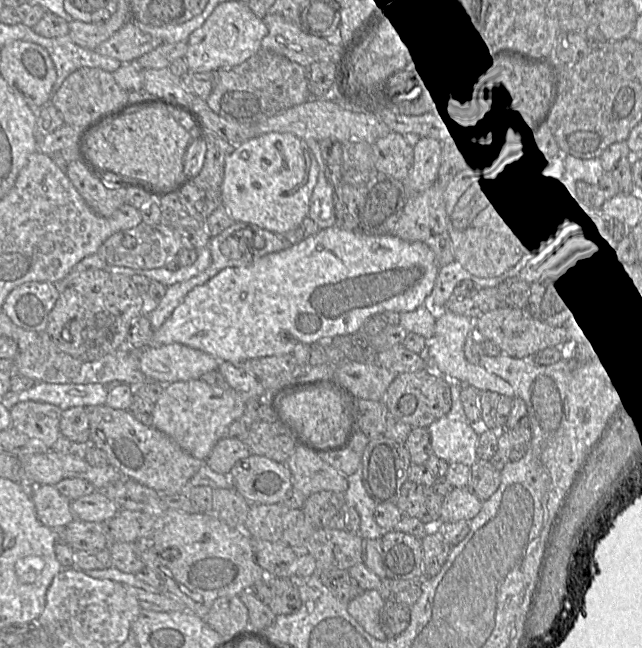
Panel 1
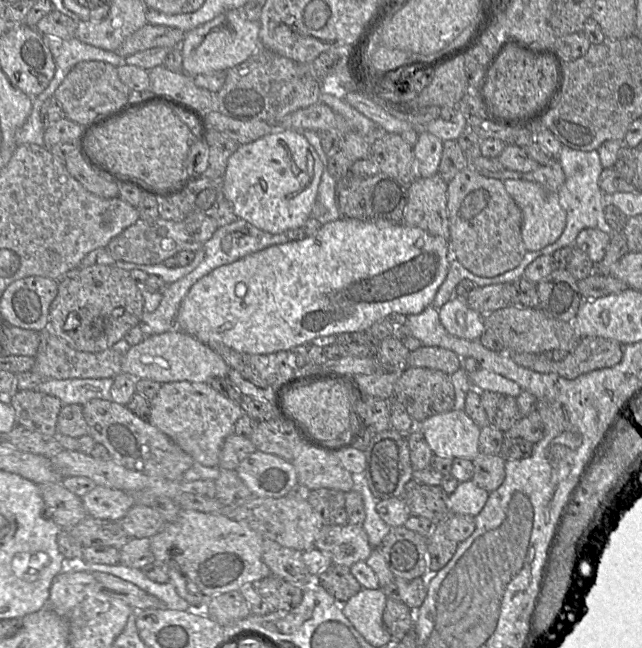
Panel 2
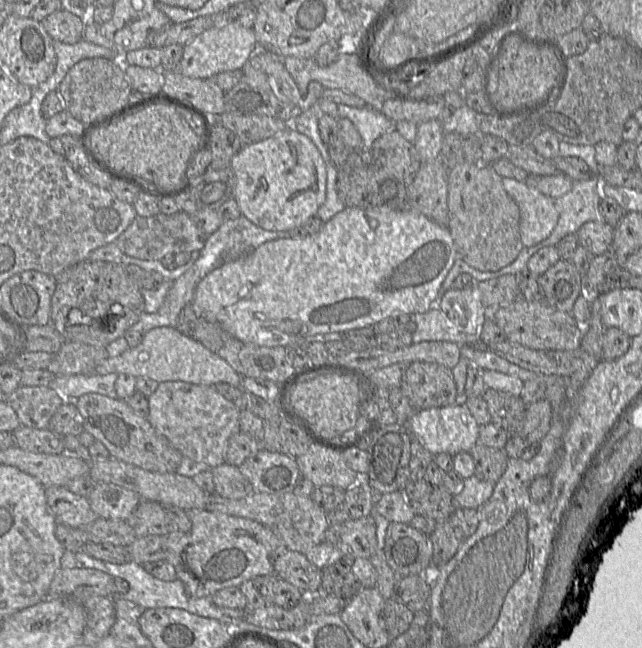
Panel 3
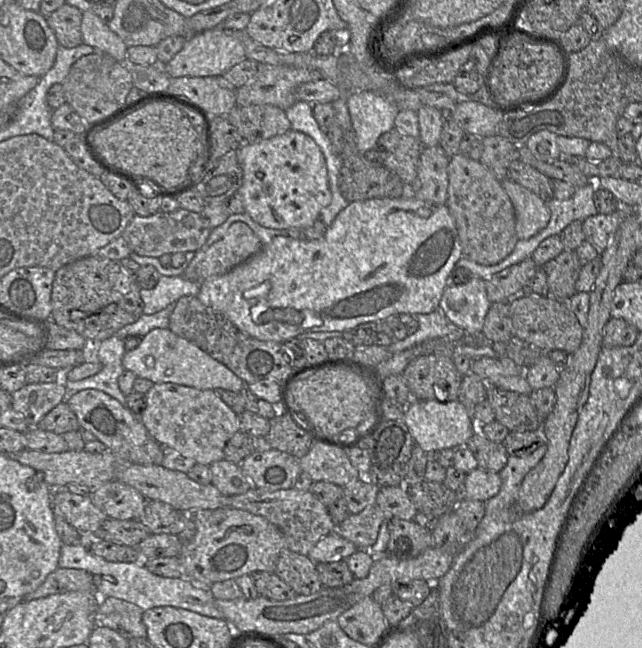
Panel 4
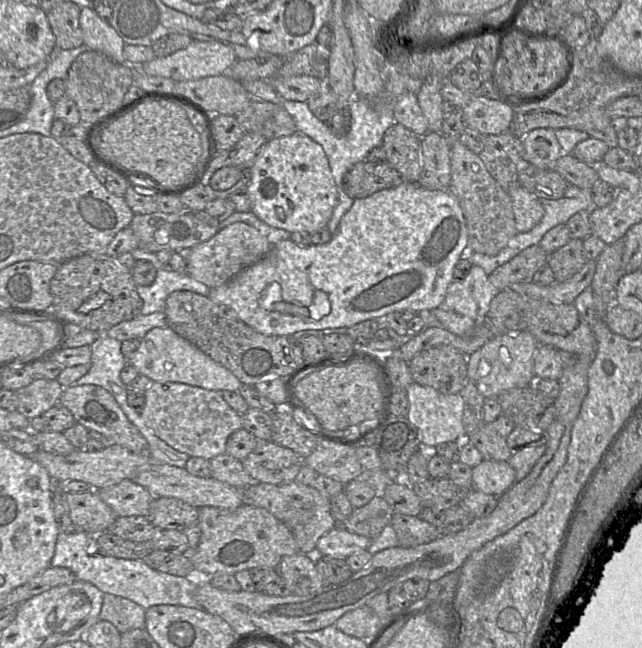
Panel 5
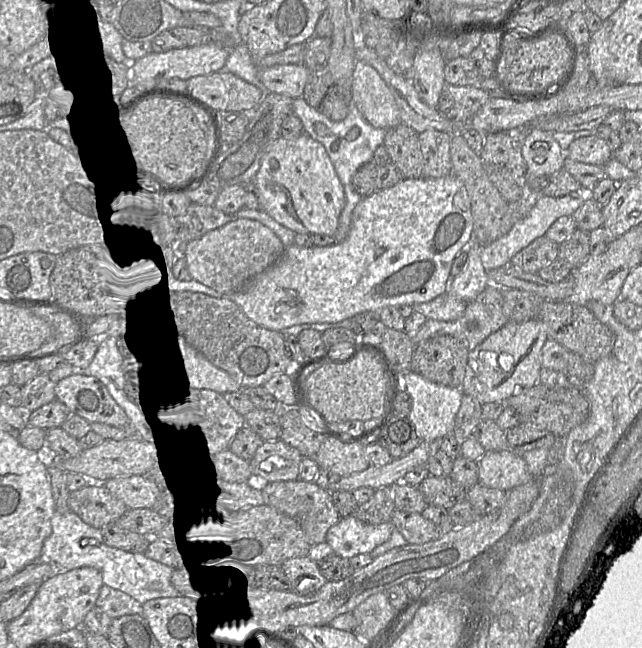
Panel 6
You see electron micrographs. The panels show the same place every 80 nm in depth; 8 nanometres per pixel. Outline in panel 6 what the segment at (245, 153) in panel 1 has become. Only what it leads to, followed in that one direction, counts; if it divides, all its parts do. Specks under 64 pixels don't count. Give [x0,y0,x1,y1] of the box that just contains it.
[252,132,345,236]

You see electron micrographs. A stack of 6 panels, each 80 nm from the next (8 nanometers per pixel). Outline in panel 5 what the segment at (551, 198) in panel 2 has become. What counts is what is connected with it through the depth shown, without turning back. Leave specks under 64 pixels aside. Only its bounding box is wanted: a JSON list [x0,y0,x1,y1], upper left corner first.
[507,186,544,232]

